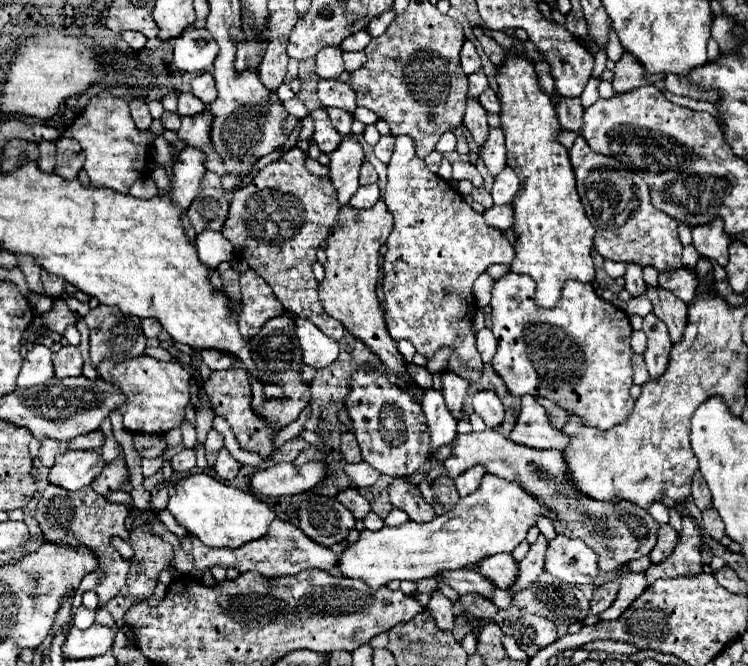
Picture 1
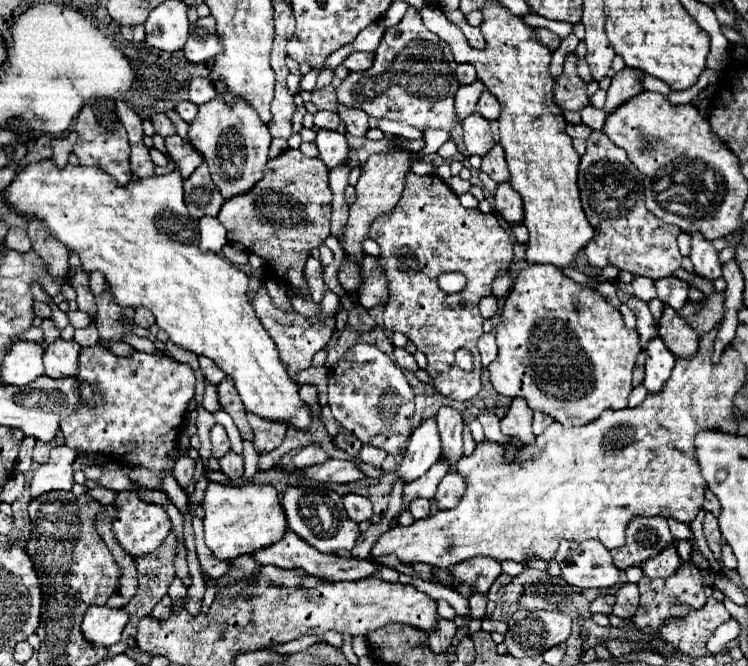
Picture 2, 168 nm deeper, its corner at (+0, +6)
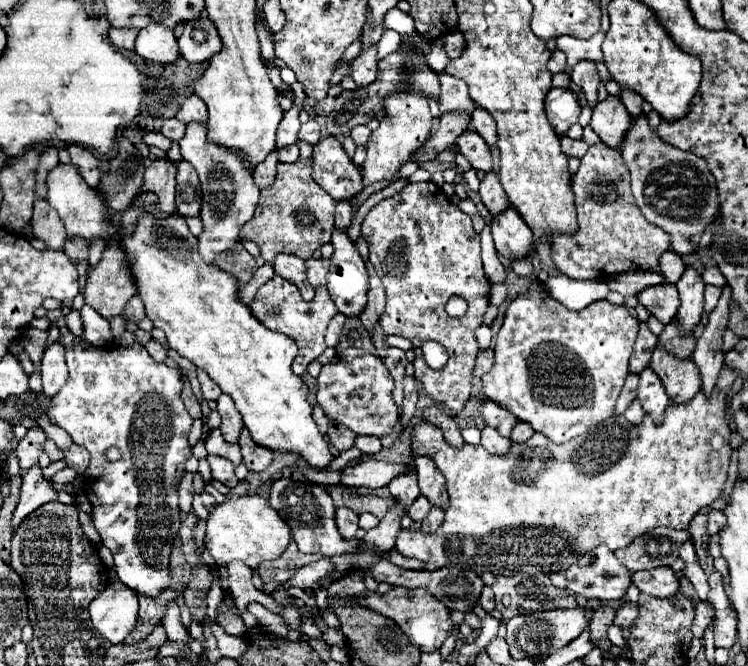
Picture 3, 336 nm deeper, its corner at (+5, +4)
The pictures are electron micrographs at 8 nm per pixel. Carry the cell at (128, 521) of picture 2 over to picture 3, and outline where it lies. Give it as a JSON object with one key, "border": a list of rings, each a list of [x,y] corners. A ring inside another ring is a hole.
{"border":[[[138,342],[128,348],[72,346],[66,348],[66,364],[70,376],[52,398],[48,418],[90,452],[84,490],[92,502],[94,528],[114,556],[120,582],[156,596],[170,586],[168,560],[180,528],[176,486],[186,470],[184,460],[192,454],[186,442],[192,416],[180,400],[182,374],[154,362]],[[108,448],[118,448],[122,458],[108,462]]]}

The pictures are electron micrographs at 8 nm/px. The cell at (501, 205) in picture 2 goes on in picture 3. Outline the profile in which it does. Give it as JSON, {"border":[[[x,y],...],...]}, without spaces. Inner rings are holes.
{"border":[[[506,208],[500,216],[492,220],[492,236],[496,250],[506,258],[522,258],[530,256],[532,248],[532,230],[524,224],[522,216],[514,208]]]}

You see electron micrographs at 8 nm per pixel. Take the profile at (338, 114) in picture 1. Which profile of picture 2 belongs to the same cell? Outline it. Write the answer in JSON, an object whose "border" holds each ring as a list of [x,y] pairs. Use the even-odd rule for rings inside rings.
{"border":[[[317,112],[315,114],[315,120],[313,120],[313,126],[315,128],[321,128],[321,130],[337,130],[339,126],[339,116],[335,112]]]}

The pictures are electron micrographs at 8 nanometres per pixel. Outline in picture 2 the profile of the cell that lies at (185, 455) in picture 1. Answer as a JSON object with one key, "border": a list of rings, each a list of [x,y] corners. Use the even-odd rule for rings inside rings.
{"border":[[[189,456],[177,458],[177,464],[175,464],[175,468],[173,468],[173,476],[175,476],[175,480],[179,482],[179,486],[181,486],[183,490],[191,484],[191,480],[193,480],[193,470],[195,470],[195,462],[193,462]]]}

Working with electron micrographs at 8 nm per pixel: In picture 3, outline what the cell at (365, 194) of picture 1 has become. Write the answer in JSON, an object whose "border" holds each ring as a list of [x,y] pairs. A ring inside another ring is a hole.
{"border":[[[348,200],[336,202],[336,228],[348,228],[352,218],[352,206]]]}

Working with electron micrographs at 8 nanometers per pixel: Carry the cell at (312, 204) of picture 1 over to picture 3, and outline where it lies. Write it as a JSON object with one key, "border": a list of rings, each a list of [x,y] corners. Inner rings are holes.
{"border":[[[300,158],[298,162],[278,162],[274,184],[264,188],[256,214],[240,230],[240,242],[254,242],[266,262],[272,262],[278,254],[300,254],[310,258],[314,250],[330,242],[330,228],[334,228],[334,200],[314,182],[312,158]]]}

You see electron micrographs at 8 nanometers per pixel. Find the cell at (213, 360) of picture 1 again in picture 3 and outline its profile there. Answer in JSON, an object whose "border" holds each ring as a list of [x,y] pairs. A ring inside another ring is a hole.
{"border":[[[196,368],[196,376],[198,376],[198,380],[200,380],[204,398],[206,398],[206,400],[218,400],[218,396],[222,394],[222,392],[220,392],[220,386],[218,386],[202,368]]]}

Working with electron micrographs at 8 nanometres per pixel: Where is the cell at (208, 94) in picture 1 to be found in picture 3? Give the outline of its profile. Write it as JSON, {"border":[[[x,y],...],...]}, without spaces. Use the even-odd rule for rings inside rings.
{"border":[[[192,94],[184,100],[184,104],[180,106],[176,118],[186,122],[186,124],[188,122],[206,122],[208,120],[208,108],[206,108],[204,100],[200,100],[196,94]]]}

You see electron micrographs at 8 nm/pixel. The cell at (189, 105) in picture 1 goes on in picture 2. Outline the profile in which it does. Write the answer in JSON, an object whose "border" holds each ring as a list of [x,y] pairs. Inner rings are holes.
{"border":[[[181,102],[181,104],[177,104],[175,110],[185,122],[193,122],[193,118],[197,116],[197,106],[193,106],[191,102]]]}

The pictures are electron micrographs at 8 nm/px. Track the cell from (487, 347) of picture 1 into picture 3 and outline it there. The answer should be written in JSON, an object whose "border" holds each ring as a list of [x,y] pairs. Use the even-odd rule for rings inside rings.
{"border":[[[480,350],[476,356],[476,366],[474,366],[474,376],[486,374],[494,364],[494,350]]]}

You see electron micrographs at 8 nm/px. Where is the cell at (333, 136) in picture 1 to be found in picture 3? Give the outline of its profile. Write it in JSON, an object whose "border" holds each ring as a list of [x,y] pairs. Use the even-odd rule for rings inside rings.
{"border":[[[328,136],[314,146],[312,178],[334,200],[350,200],[362,192],[360,170],[344,152],[336,136]]]}

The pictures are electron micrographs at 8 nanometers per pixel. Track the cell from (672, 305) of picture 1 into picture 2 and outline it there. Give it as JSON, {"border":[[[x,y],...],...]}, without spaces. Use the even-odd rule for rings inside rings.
{"border":[[[665,306],[659,320],[659,336],[675,358],[693,358],[693,354],[699,350],[697,334],[693,334],[693,330],[689,330],[689,326],[677,318],[677,312],[669,310],[669,306]]]}

